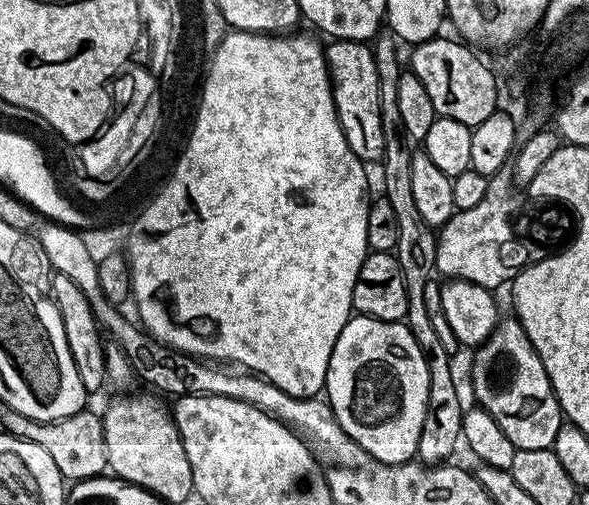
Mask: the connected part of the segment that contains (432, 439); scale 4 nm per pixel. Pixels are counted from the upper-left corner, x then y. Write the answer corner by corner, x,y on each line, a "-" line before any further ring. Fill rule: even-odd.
382,33
373,40
372,50
374,64
380,81
380,117
384,129
384,153
380,160
382,167
382,187
384,198
396,212
396,221
400,225
400,237
396,237
396,245
392,254
397,257
400,273
404,277
404,285
408,293
408,309
404,320
410,328
412,337
416,337
416,345
426,358
430,388
428,389
428,409
424,417
424,429
420,429
417,458
427,465
442,465
451,458
456,437
462,434
462,412
464,404
458,396
459,384
449,369
451,352
444,349
436,329
432,329
432,321
428,317
428,305
424,301
424,285
432,282
436,275
436,249
438,241
435,228
429,227
416,210
416,200
412,198
412,157
415,148
412,146
410,134
404,129
404,120
400,118
397,102
398,55
394,52
396,39
393,34

